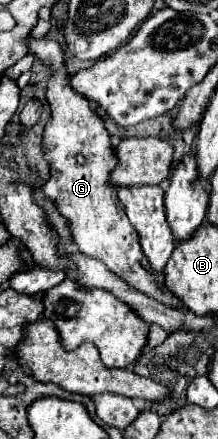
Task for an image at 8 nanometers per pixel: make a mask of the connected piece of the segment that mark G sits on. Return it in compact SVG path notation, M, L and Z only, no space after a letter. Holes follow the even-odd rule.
M28 36L26 42L28 54L50 68L52 74L46 84L46 100L50 104L52 118L42 134L42 148L44 158L50 164L50 178L42 186L42 192L46 194L46 198L54 200L60 214L68 218L72 240L80 252L104 262L110 272L118 272L118 276L122 276L122 280L126 280L130 288L146 292L146 296L160 300L162 304L180 308L180 300L176 300L176 296L164 288L160 278L150 272L148 260L138 242L138 232L128 222L128 216L116 196L116 188L110 186L110 172L118 162L114 146L110 142L110 134L104 128L104 120L92 108L90 100L72 90L62 46L58 44L58 40L52 40L48 36ZM76 154L82 154L86 162L78 164Z

